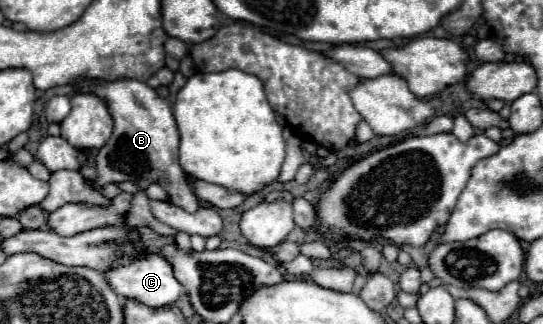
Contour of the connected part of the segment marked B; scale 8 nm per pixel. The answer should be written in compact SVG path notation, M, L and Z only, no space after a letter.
M80 77L80 79L74 79L74 85L76 85L78 93L94 93L96 97L100 97L106 103L106 107L114 119L114 133L96 155L98 175L94 179L88 179L88 183L92 187L104 187L106 183L120 183L120 181L132 181L132 183L142 181L142 179L154 181L168 191L174 205L178 205L190 213L196 211L200 205L198 205L192 189L186 183L186 173L182 171L182 167L178 163L178 129L176 129L176 121L174 121L168 101L160 99L152 87L148 87L146 83L142 83L138 79L118 79L118 81L98 79L96 81L96 79Z

